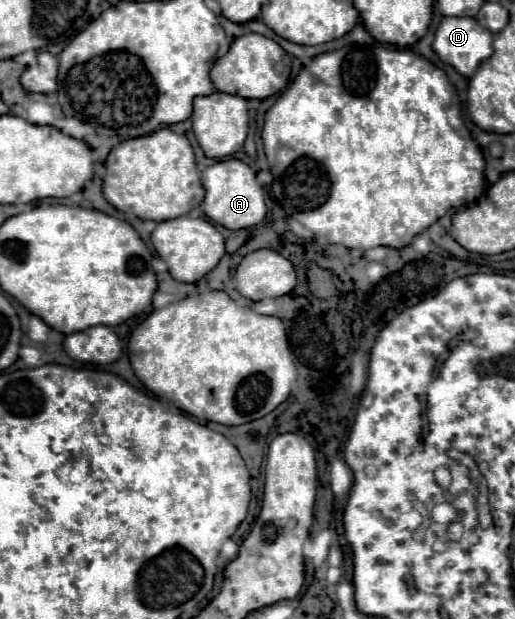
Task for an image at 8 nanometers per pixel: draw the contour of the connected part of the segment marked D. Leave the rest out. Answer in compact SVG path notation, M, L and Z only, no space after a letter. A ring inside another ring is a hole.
M443 17L435 31L433 49L463 77L471 77L483 59L491 57L493 33L471 17Z

